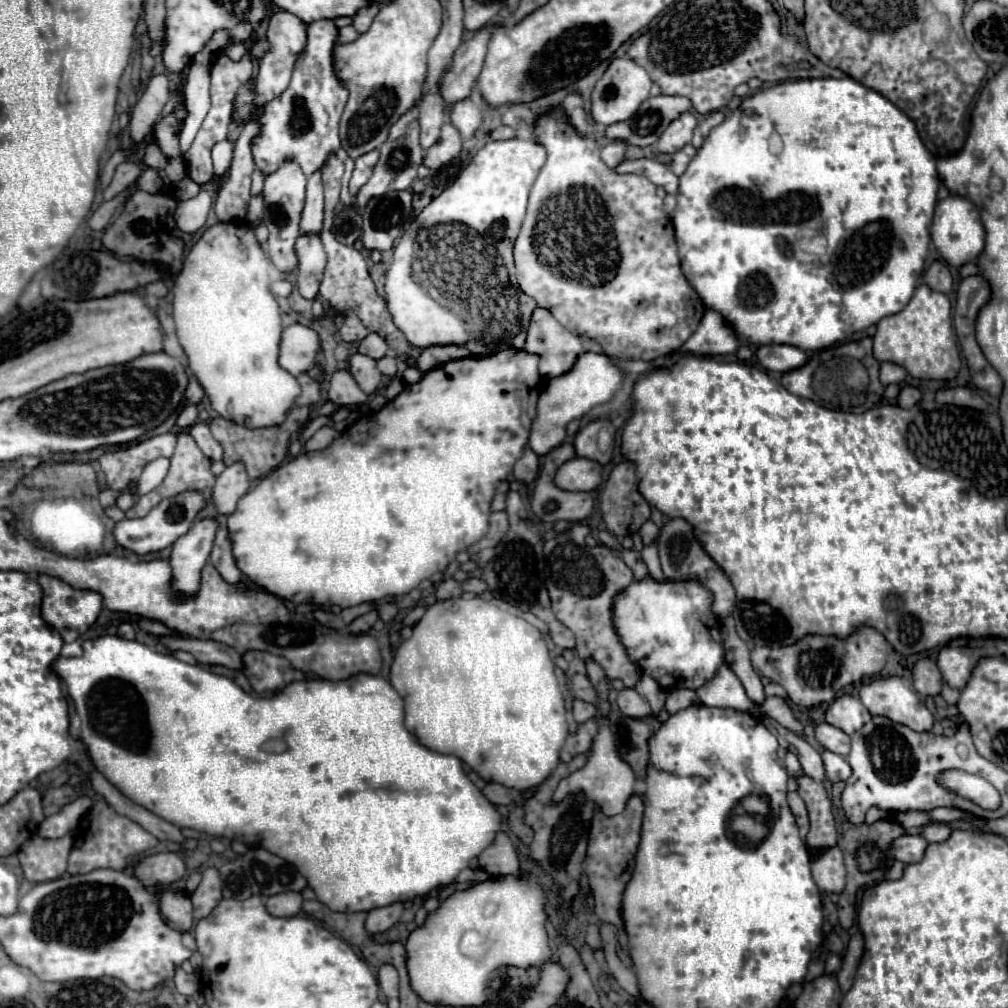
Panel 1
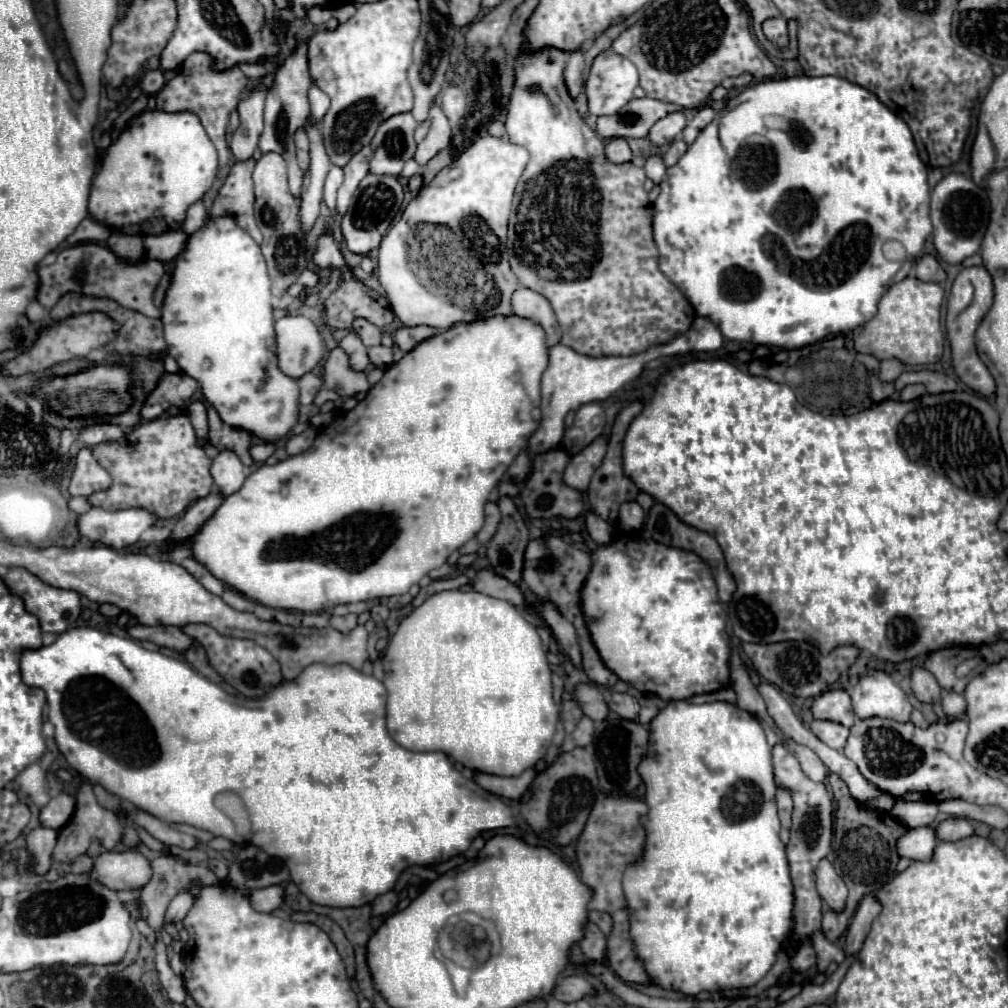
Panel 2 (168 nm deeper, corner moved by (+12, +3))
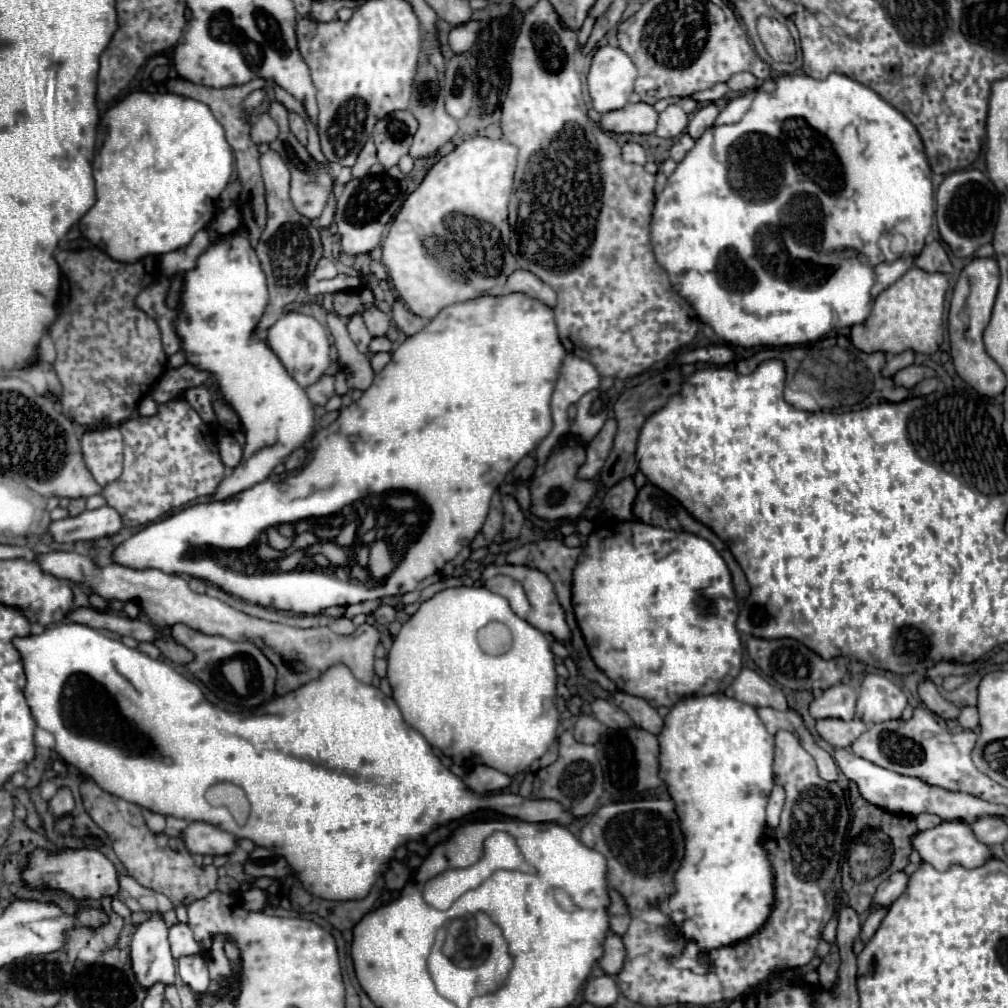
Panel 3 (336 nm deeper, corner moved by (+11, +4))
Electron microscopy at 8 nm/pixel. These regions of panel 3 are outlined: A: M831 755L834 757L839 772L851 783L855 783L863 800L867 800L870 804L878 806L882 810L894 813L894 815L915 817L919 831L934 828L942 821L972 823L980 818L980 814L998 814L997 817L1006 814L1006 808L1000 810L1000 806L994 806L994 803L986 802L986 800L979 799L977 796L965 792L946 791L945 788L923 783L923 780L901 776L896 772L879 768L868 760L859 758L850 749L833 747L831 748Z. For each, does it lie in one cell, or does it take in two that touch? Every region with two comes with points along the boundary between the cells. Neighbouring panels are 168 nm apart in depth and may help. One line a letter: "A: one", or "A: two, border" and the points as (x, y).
A: two, border (914, 816), (918, 813), (928, 812), (938, 815), (943, 820)

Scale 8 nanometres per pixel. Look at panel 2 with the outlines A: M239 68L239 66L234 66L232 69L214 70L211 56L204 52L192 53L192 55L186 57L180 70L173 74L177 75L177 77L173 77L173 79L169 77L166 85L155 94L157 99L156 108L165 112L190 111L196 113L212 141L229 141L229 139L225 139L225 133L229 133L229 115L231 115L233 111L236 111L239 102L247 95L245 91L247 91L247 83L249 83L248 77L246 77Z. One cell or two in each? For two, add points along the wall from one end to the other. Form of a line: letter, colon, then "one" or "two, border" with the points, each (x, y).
A: one

